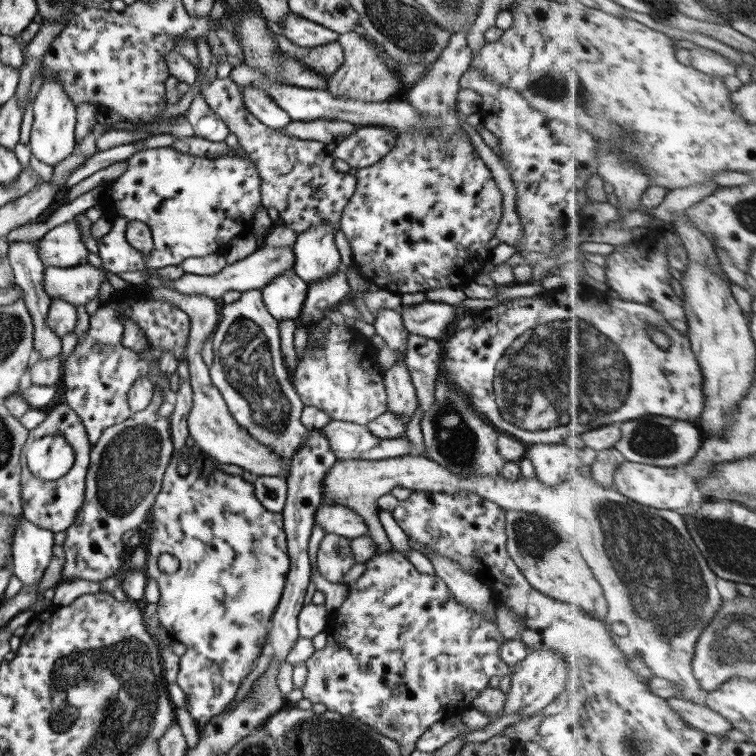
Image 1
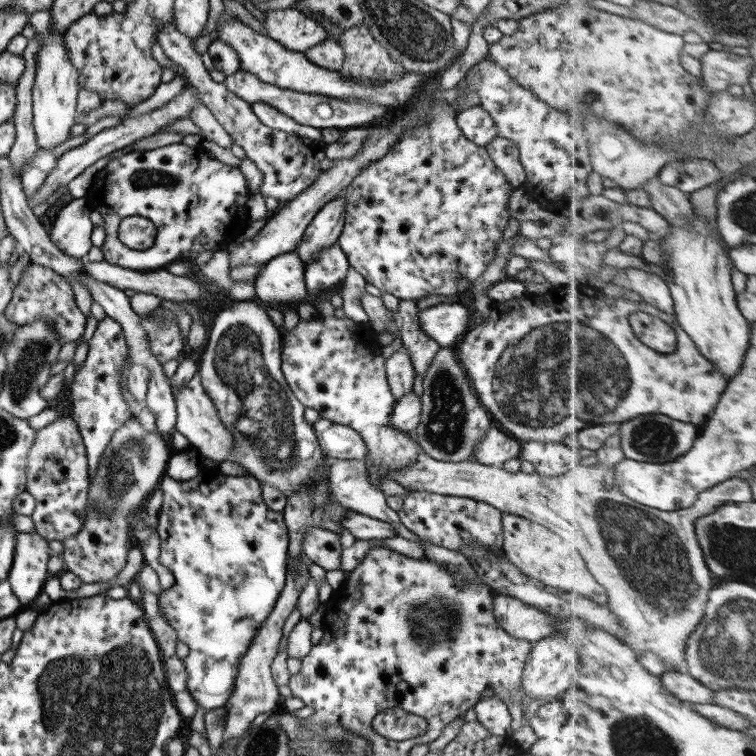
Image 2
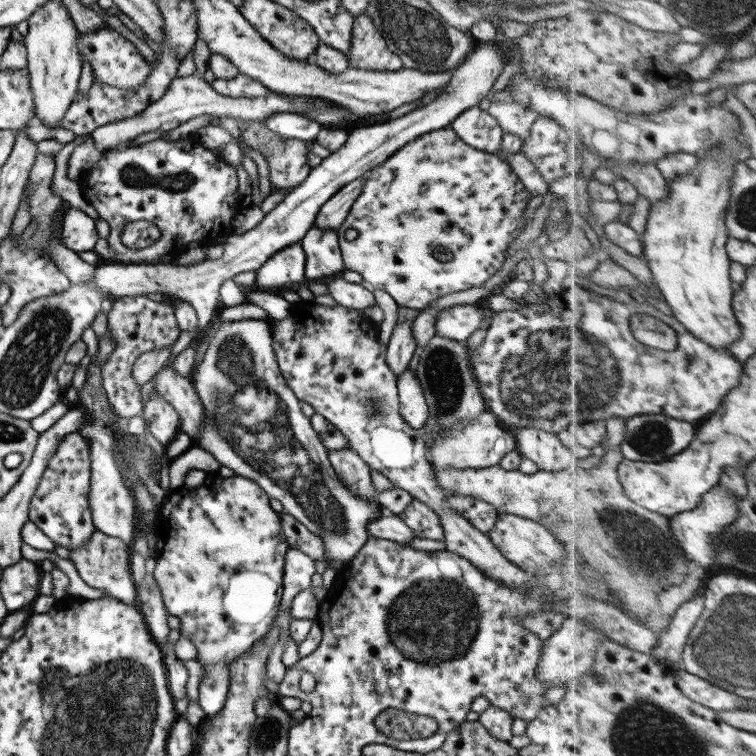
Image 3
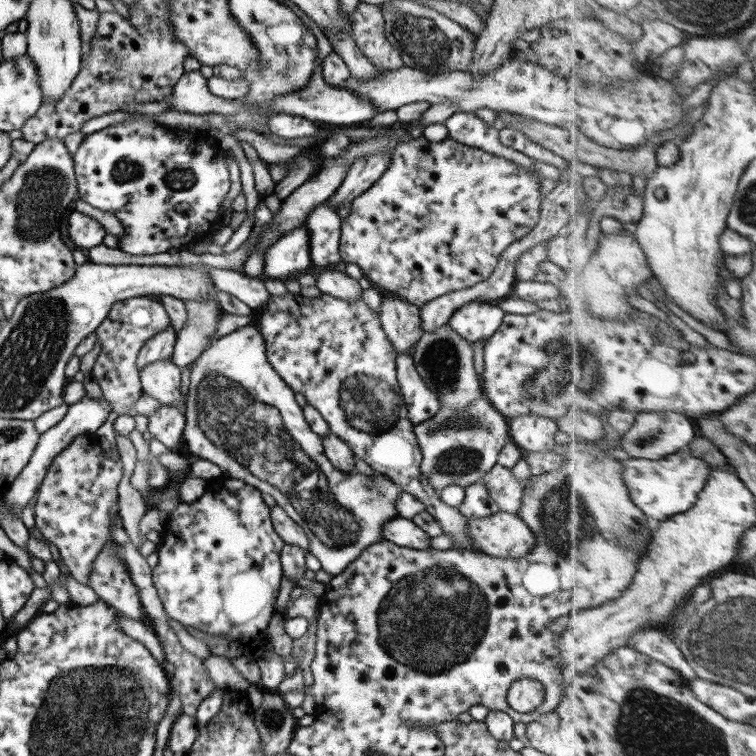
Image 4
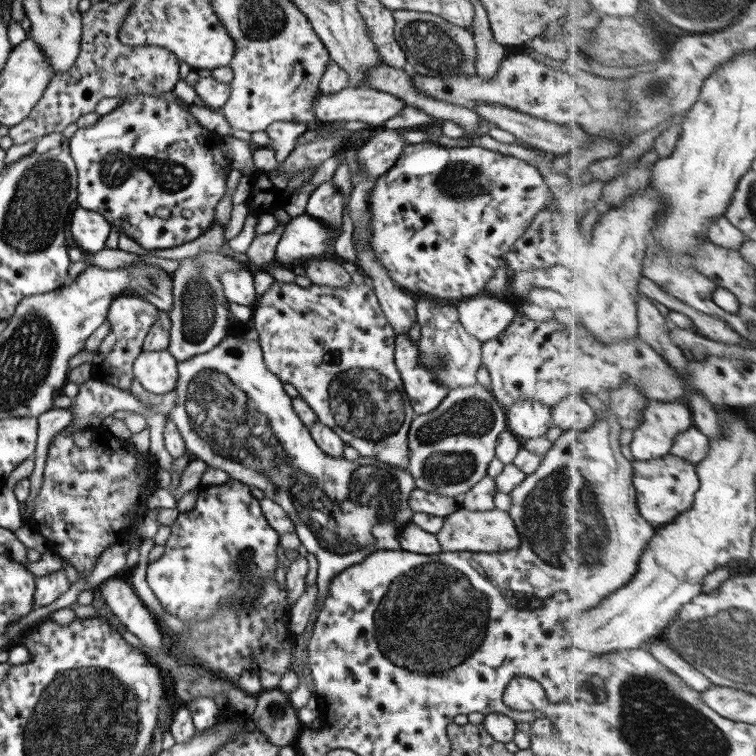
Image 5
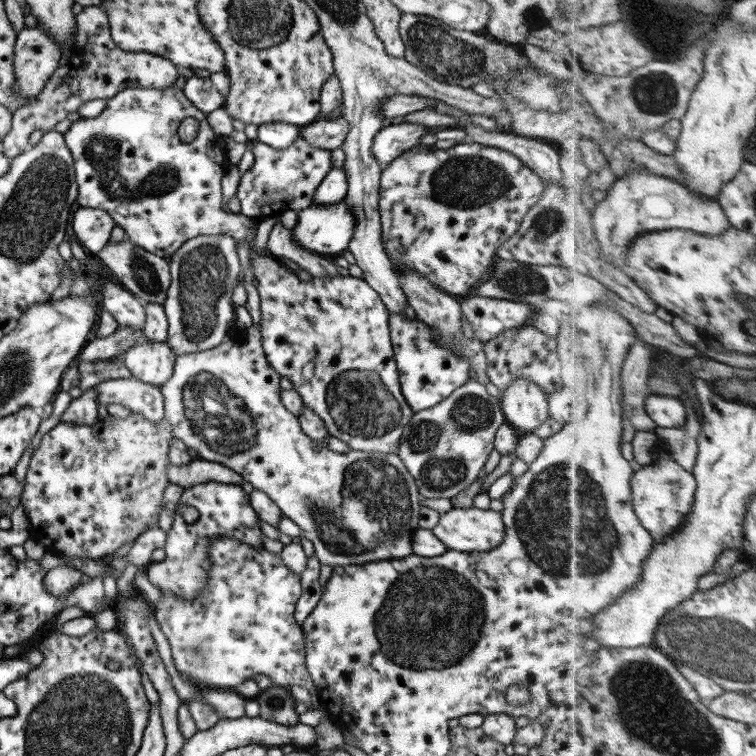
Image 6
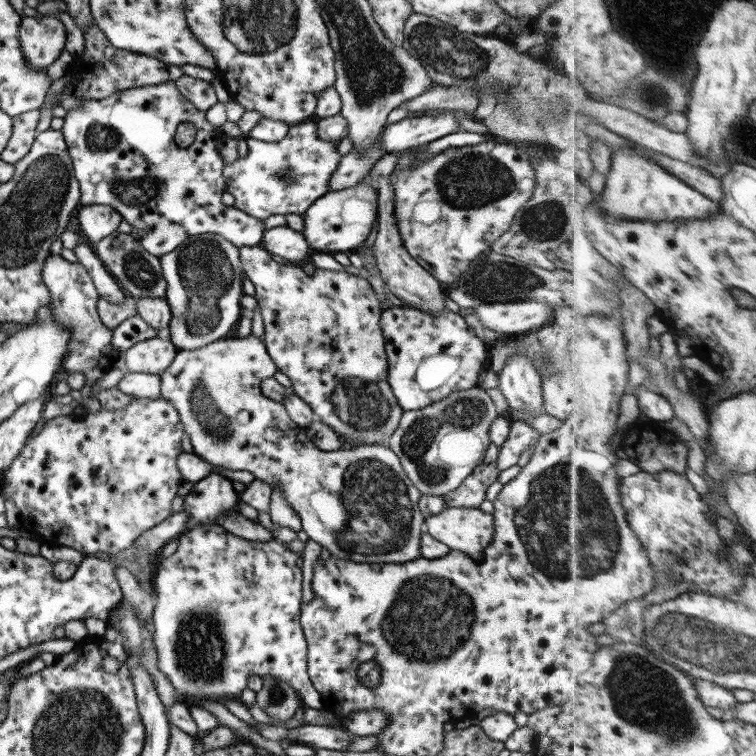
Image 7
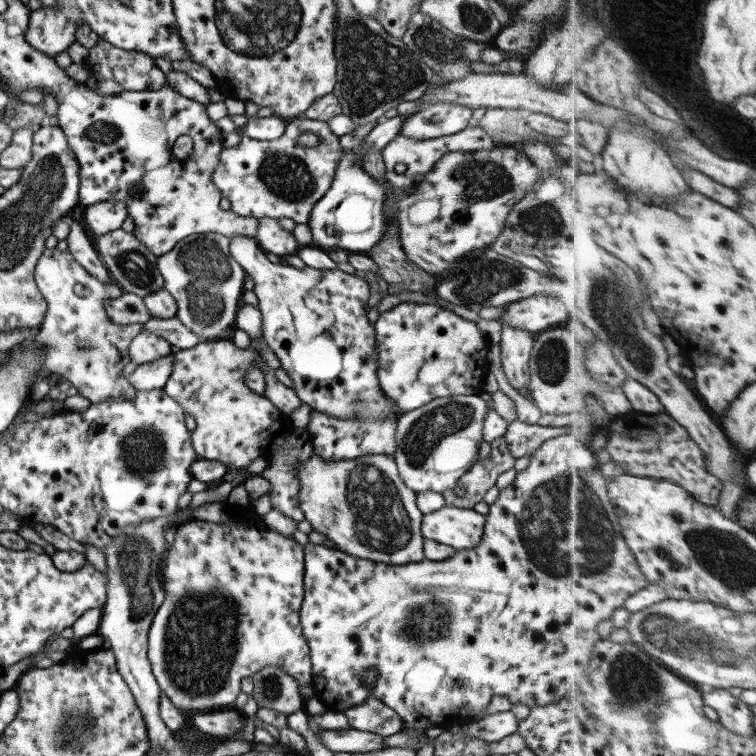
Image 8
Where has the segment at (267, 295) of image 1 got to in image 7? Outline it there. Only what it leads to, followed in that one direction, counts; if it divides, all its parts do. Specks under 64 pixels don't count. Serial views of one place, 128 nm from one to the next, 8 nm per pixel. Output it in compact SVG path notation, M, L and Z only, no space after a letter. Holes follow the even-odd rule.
M365 176L351 187L327 191L303 212L301 234L312 251L328 254L348 253L364 242L369 231L373 230L376 216L375 199L378 197L369 185L369 181L368 176Z

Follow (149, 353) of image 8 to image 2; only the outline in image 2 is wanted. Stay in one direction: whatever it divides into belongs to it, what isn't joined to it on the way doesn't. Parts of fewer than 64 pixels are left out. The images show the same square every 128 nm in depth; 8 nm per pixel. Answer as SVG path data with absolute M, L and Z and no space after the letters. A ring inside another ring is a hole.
M195 370L195 374L186 382L185 387L181 387L177 394L173 394L173 400L176 408L174 430L187 438L190 448L218 464L227 460L227 457L231 455L231 447L233 447L233 434L229 432L231 426L219 420L211 398L201 388L199 370Z

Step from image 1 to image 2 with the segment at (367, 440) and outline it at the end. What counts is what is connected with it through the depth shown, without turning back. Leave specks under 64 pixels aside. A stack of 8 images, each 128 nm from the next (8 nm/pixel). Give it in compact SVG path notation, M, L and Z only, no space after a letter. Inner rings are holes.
M319 417L312 424L317 442L329 459L365 459L367 448L361 436L343 426Z

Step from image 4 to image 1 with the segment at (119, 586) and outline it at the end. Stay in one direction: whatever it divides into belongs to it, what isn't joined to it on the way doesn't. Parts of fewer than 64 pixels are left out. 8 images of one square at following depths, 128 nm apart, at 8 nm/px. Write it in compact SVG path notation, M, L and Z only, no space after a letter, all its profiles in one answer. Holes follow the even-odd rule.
M155 384L152 388L151 402L143 410L130 413L123 422L105 428L91 447L84 480L85 499L77 512L76 522L65 530L64 562L59 582L73 578L100 582L113 576L121 567L121 554L126 547L123 535L149 521L163 473L174 452L169 418L159 418L155 414L164 397Z

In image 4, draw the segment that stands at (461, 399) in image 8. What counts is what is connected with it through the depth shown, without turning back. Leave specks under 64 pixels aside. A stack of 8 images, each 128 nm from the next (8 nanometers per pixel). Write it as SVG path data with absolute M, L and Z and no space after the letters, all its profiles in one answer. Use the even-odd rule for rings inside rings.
M483 394L463 409L441 407L431 418L413 425L421 452L419 472L439 492L449 485L461 488L480 483L483 474L497 460L497 453L509 441L507 418L497 412Z

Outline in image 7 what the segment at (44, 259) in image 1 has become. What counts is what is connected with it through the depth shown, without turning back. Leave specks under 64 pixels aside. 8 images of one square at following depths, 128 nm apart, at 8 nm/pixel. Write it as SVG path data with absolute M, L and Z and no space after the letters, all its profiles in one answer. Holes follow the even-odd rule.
M107 205L83 206L77 210L76 218L82 237L90 244L111 234L122 221L121 215Z

